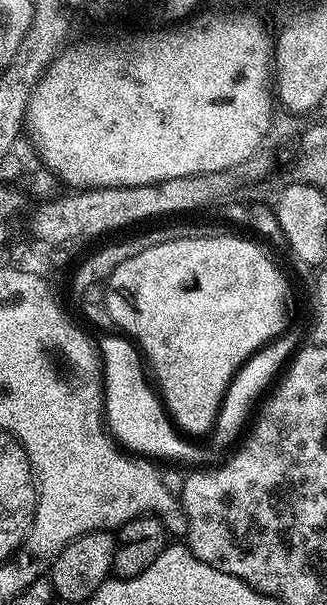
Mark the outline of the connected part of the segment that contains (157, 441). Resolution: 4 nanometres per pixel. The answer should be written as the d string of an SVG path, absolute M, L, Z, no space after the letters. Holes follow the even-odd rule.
M104 336L104 341L98 342L97 349L101 354L103 371L105 421L113 434L114 440L120 446L130 450L132 454L142 455L147 459L172 457L175 460L172 462L175 463L193 460L195 449L189 442L182 441L182 439L187 439L184 439L177 432L162 400L157 396L156 390L145 372L145 361L140 350L126 336L113 336ZM143 369L145 374L143 374ZM146 376L149 382L147 382ZM150 384L153 390L151 390Z

